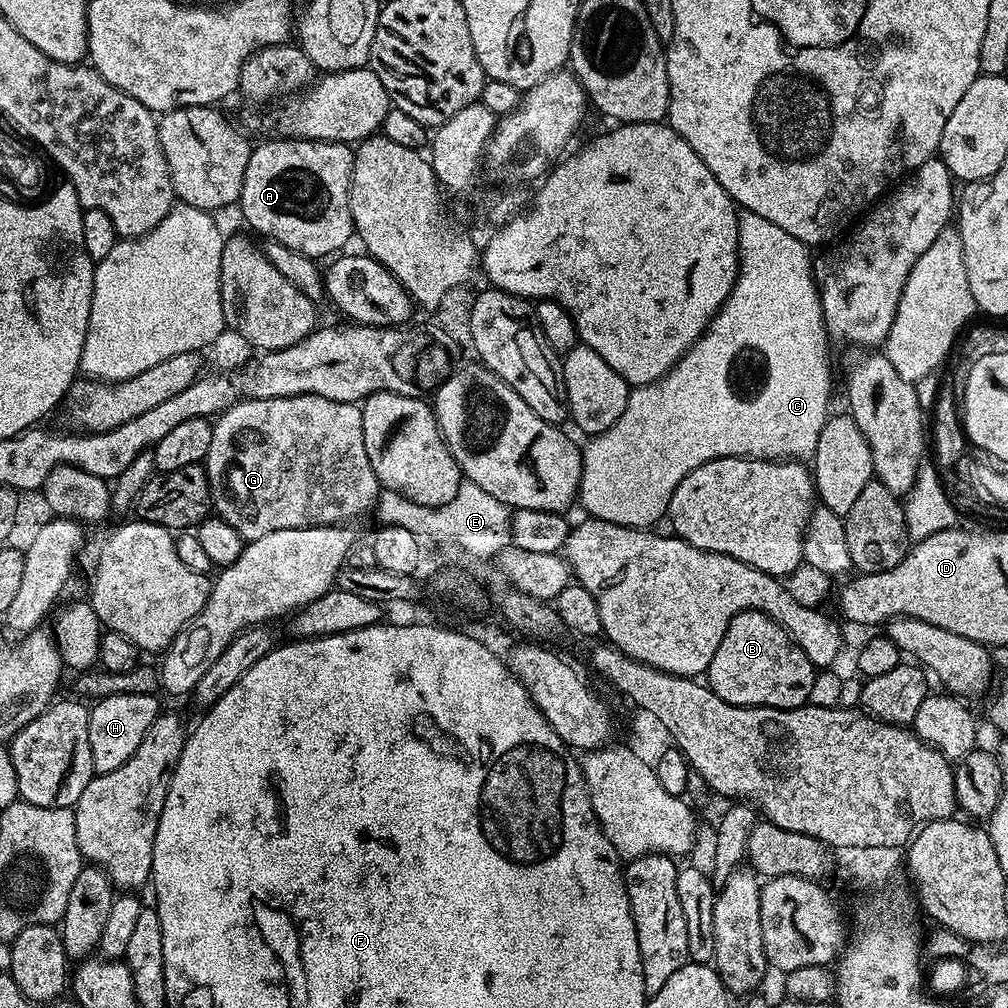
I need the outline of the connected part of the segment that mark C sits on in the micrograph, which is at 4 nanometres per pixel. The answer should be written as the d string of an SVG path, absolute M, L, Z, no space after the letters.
M741 211L739 213L740 221L738 222L738 246L740 247L740 268L736 271L736 281L732 287L731 294L726 298L726 302L720 307L716 317L708 323L708 327L704 332L692 343L683 358L670 369L668 373L660 380L655 380L652 384L641 384L633 387L628 393L628 401L626 402L626 410L622 410L622 418L618 418L618 422L614 422L614 426L610 426L610 430L599 432L597 436L591 437L587 441L588 445L583 445L582 455L580 457L580 487L578 489L578 504L585 508L589 517L597 520L605 520L611 524L618 526L626 526L627 528L639 528L641 530L651 529L652 524L656 524L659 520L665 519L668 503L672 497L672 492L678 486L678 482L682 482L682 478L686 478L686 474L690 474L690 470L694 470L698 466L702 466L706 462L710 462L714 458L726 458L727 456L746 456L749 460L778 460L781 462L804 462L812 458L815 454L815 448L818 446L819 434L830 415L828 409L828 399L832 396L832 368L828 365L828 344L830 345L830 337L828 335L828 328L824 324L824 311L820 305L820 293L818 291L818 280L814 275L814 260L808 257L810 252L809 245L798 242L798 238L794 238L792 234L786 234L786 230L782 230L782 226L774 226L774 222L766 222L766 218L761 218L760 215L753 212Z

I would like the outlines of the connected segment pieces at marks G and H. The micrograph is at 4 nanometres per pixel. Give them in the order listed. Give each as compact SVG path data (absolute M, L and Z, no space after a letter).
M287 396L286 398L266 398L265 400L242 400L233 404L226 412L220 413L212 424L212 437L208 457L202 465L208 473L208 485L212 491L212 508L219 519L232 526L245 542L262 538L262 534L274 534L274 530L298 530L299 528L321 528L331 524L343 525L351 516L370 513L377 507L381 487L374 470L370 466L370 458L366 458L366 438L362 438L362 414L360 404L334 402L321 396Z
M117 692L114 696L105 696L91 705L88 714L88 734L90 736L90 754L92 766L97 773L118 770L122 762L126 762L138 750L142 738L146 738L146 730L156 721L162 711L162 705L152 694L134 694L133 692Z

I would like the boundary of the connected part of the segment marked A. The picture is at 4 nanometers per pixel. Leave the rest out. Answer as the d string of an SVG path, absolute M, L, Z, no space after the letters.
M268 138L265 144L257 143L250 154L250 162L246 162L238 208L244 211L249 226L268 236L264 238L269 241L311 258L331 257L354 236L348 197L352 185L352 153L349 145L337 144L334 140Z

